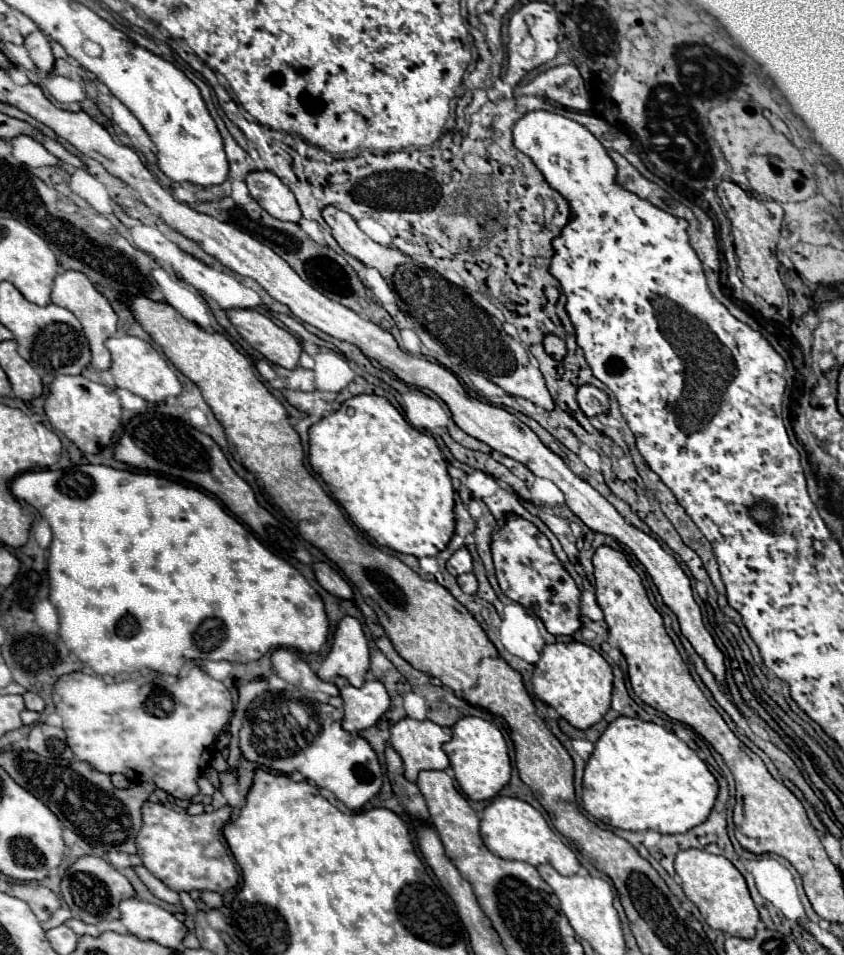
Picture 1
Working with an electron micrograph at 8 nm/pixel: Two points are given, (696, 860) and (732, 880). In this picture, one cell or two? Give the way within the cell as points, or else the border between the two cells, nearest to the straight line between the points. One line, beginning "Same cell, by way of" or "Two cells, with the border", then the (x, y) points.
Same cell, by way of (730, 882)

